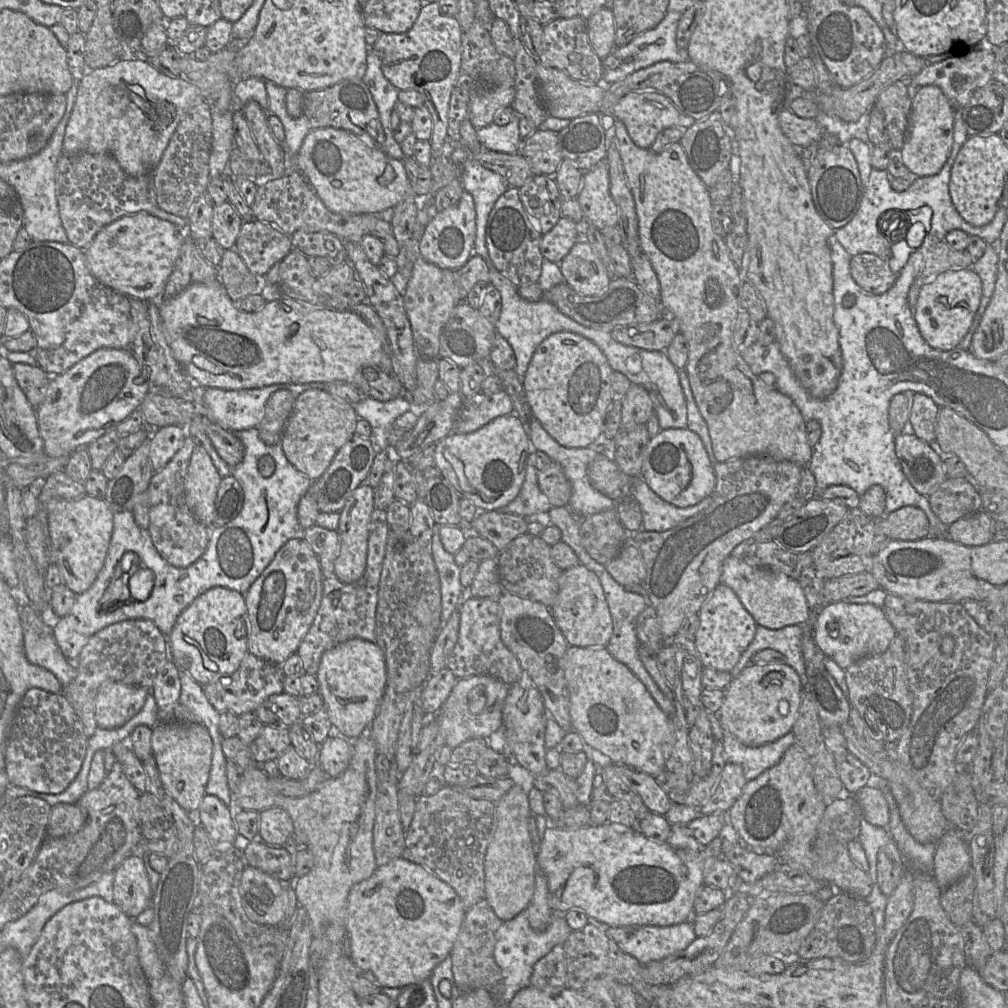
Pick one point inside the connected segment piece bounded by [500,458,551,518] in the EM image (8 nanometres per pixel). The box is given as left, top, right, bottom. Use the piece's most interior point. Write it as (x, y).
(530, 501)

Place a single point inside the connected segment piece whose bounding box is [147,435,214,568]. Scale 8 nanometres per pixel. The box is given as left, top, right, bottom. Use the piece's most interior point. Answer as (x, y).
(180, 538)

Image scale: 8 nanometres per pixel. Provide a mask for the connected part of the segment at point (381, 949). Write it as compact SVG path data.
M402 857L393 859L349 892L345 927L351 960L366 979L379 987L401 988L430 979L435 967L451 954L466 912L456 891L433 872Z

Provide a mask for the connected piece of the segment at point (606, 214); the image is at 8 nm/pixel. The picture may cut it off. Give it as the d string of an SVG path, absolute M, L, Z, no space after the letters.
M606 160L584 172L583 184L576 198L584 218L598 230L617 226L619 209L610 194L610 177Z

